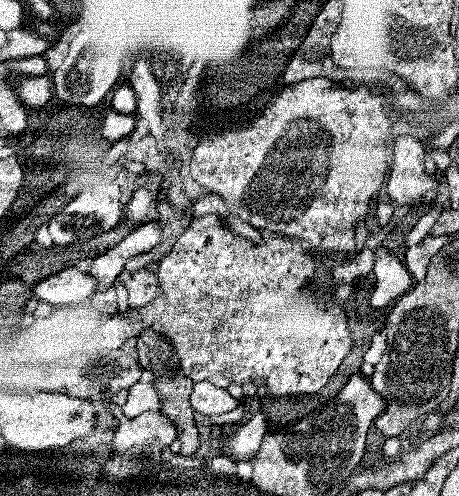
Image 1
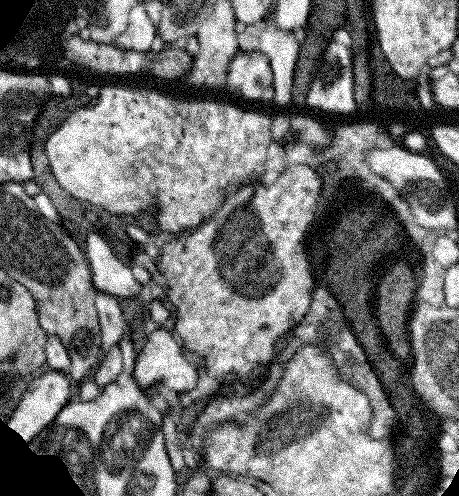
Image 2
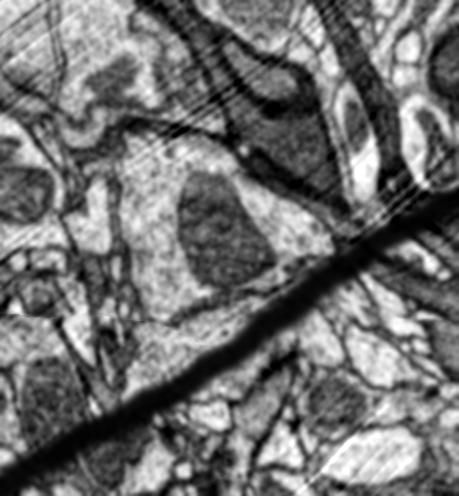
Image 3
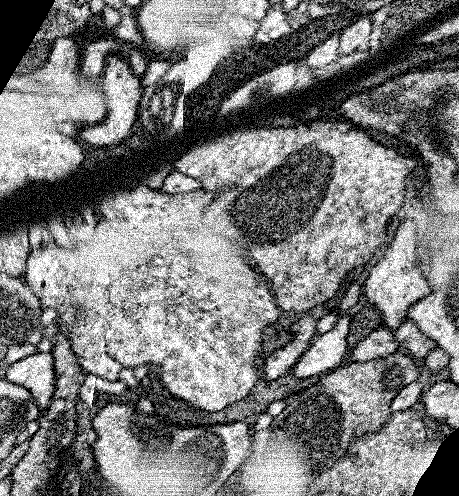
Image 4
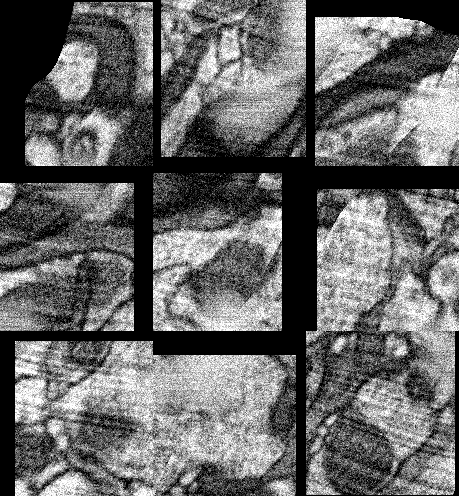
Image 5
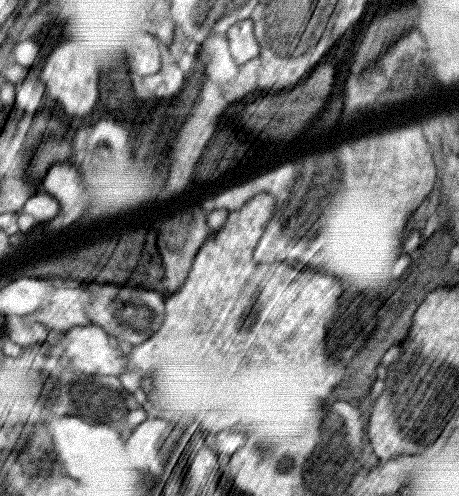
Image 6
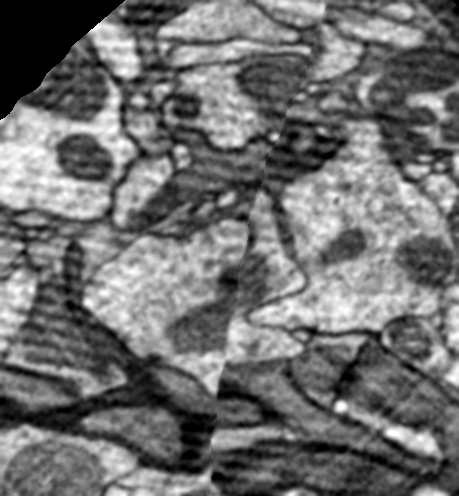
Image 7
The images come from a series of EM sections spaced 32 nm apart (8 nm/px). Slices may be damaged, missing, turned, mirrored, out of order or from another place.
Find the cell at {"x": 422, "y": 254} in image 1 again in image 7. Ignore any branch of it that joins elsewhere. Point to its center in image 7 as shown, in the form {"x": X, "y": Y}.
{"x": 181, "y": 152}

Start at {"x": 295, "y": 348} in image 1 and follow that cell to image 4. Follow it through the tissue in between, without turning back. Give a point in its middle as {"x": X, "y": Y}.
{"x": 152, "y": 275}

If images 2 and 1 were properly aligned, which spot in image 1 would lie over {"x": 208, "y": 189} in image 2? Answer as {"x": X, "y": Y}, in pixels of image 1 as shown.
{"x": 263, "y": 254}

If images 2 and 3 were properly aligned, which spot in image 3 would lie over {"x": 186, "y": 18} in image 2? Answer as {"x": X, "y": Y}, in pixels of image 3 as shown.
{"x": 321, "y": 396}

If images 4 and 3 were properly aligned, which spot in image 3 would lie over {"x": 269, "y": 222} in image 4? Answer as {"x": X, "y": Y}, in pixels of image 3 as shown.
{"x": 219, "y": 258}

